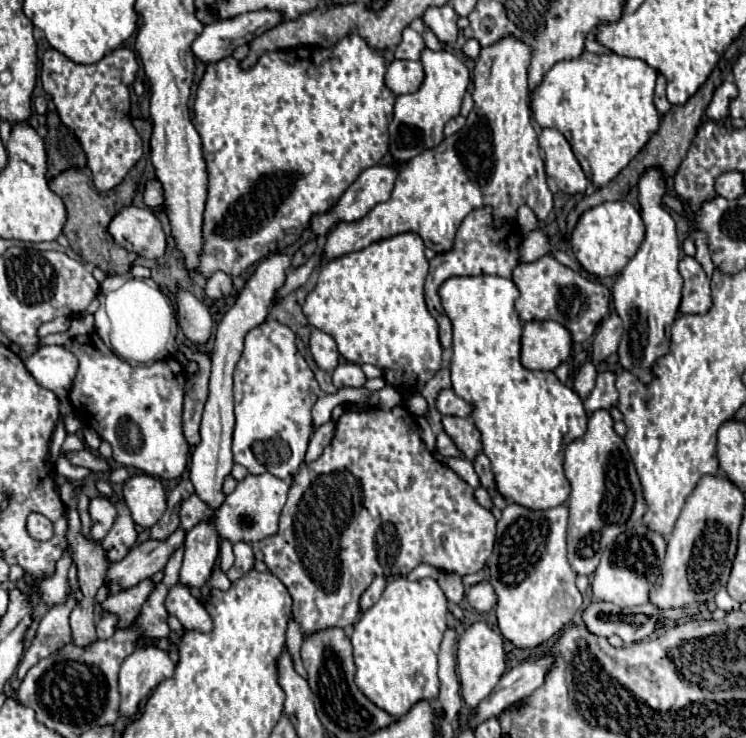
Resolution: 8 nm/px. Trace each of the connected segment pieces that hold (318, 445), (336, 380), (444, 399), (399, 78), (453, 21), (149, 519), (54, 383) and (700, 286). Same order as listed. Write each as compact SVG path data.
M329 421L329 423L321 425L321 429L317 429L317 431L311 435L309 449L307 449L307 457L305 457L307 463L309 463L309 461L315 461L315 459L321 455L321 451L331 443L333 431L335 431L335 423Z
M341 361L335 369L333 369L333 385L337 389L341 387L363 387L367 381L365 373L361 371L359 365L349 363L349 361Z
M443 389L437 397L437 409L443 415L457 415L457 417L471 417L473 405L465 403L453 389Z
M393 61L385 75L385 83L395 95L417 91L417 87L421 87L421 79L425 79L425 71L419 61Z
M443 5L443 7L429 7L423 13L423 23L437 35L437 39L441 43L455 43L457 39L457 13L453 11L451 5Z
M133 475L127 479L123 497L133 521L141 527L153 527L165 511L165 489L161 481L151 475Z
M51 345L41 347L25 359L25 367L39 385L57 393L59 399L65 399L77 375L77 357L63 345Z
M683 257L679 263L679 273L685 281L683 285L683 299L681 299L681 313L699 313L703 315L713 305L709 277L705 275L703 267L695 261L695 257Z

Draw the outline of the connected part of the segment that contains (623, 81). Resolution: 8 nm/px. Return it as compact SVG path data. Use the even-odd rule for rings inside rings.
M583 53L577 59L555 63L545 73L543 81L531 91L531 113L539 127L553 127L565 135L587 179L593 183L593 187L599 189L605 187L609 181L613 181L641 151L641 147L645 147L649 135L657 131L661 117L653 105L655 79L657 71L649 67L643 59L621 57L615 53L609 55Z

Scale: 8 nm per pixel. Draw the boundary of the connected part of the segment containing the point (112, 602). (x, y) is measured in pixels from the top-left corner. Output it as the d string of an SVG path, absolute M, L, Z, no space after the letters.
M145 579L145 581L141 581L137 587L129 589L129 591L123 591L123 593L117 593L117 595L109 595L103 601L103 607L109 613L117 613L121 617L121 625L129 625L131 619L137 615L139 607L149 597L151 589L153 589L151 579Z

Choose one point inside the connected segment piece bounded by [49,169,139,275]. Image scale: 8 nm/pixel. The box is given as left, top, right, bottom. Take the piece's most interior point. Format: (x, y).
(88, 213)

